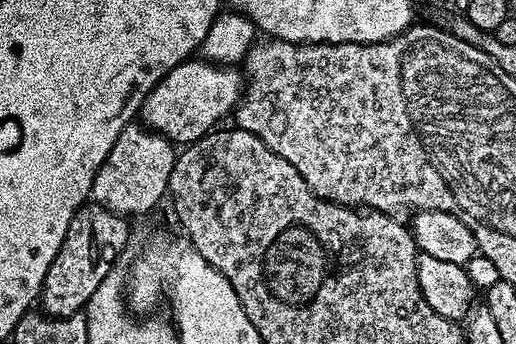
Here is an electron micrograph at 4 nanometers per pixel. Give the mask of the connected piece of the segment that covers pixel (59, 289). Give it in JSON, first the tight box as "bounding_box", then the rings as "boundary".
{"bounding_box":[39,203,129,317],"boundary":[[[86,203],[70,219],[70,227],[46,279],[40,286],[39,304],[50,317],[69,317],[87,306],[90,295],[98,291],[98,283],[117,264],[120,252],[128,245],[129,222],[114,211],[95,203]]]}

